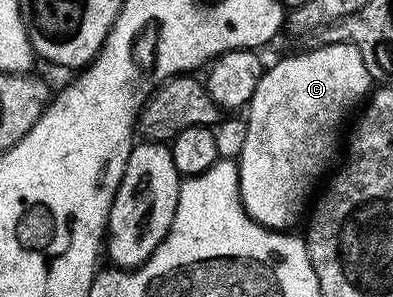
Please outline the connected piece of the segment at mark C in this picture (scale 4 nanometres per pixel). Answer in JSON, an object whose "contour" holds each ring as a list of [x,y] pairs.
{"contour":[[[350,42],[318,44],[315,50],[310,50],[307,54],[294,54],[291,58],[280,59],[271,70],[269,67],[269,69],[263,73],[260,84],[256,88],[256,92],[252,96],[248,107],[246,135],[244,136],[244,152],[240,152],[240,156],[236,160],[238,164],[238,197],[242,199],[242,207],[245,208],[247,216],[250,217],[253,222],[258,223],[259,226],[266,226],[269,230],[286,232],[294,228],[294,225],[298,222],[298,217],[302,214],[302,209],[304,209],[303,214],[307,209],[306,197],[313,192],[314,185],[318,182],[318,177],[320,177],[322,173],[324,173],[323,175],[327,173],[326,165],[328,165],[330,161],[333,163],[336,155],[339,153],[340,138],[338,142],[338,133],[342,130],[342,121],[345,120],[346,113],[348,113],[354,105],[357,107],[359,103],[371,93],[371,90],[372,79],[370,77],[370,68],[366,65],[366,61],[360,56],[360,48],[356,48]]]}

